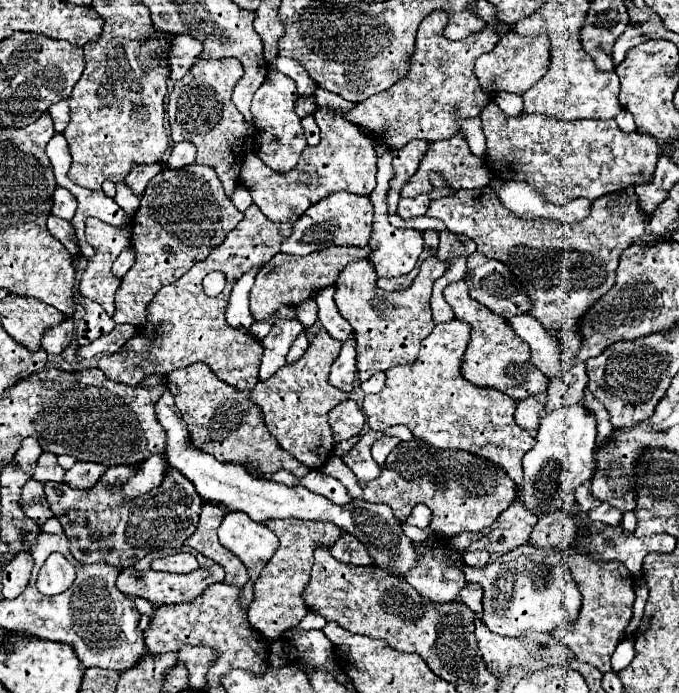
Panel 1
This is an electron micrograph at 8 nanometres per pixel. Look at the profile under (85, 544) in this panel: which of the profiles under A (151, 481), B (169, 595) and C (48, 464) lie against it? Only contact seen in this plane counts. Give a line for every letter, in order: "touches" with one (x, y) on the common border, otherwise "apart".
A: touches (140, 494)
B: touches (136, 559)
C: touches (53, 481)

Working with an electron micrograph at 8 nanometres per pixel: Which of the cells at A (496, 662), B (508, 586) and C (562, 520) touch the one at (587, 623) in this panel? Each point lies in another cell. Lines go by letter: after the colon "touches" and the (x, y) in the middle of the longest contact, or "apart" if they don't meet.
A: touches (568, 649)
B: touches (579, 592)
C: touches (575, 527)

